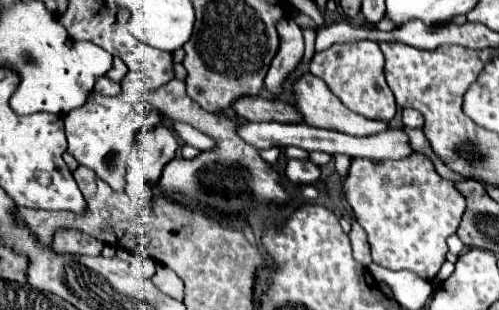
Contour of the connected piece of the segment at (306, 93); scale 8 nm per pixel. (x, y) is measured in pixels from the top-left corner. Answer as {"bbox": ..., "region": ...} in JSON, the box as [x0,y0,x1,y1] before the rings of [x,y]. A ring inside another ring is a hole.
{"bbox":[294,73,388,137],"region":[[[306,73],[300,81],[296,81],[294,91],[296,91],[298,109],[300,109],[306,125],[336,129],[340,133],[356,135],[356,137],[368,137],[368,135],[376,135],[376,133],[382,133],[388,129],[386,121],[372,121],[372,119],[366,119],[366,117],[350,111],[348,107],[344,107],[342,101],[336,95],[332,95],[332,91],[326,87],[326,83],[322,83],[322,79],[316,79],[312,73]]]}

